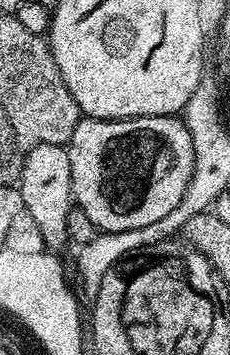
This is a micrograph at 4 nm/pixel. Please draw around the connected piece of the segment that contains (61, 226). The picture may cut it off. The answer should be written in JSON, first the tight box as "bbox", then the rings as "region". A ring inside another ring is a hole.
{"bbox":[20,144,72,252],"region":[[[44,144],[32,148],[22,159],[20,175],[22,205],[25,213],[30,214],[38,234],[47,251],[55,252],[62,245],[67,245],[66,225],[72,207],[72,191],[70,189],[70,156],[65,145]]]}

